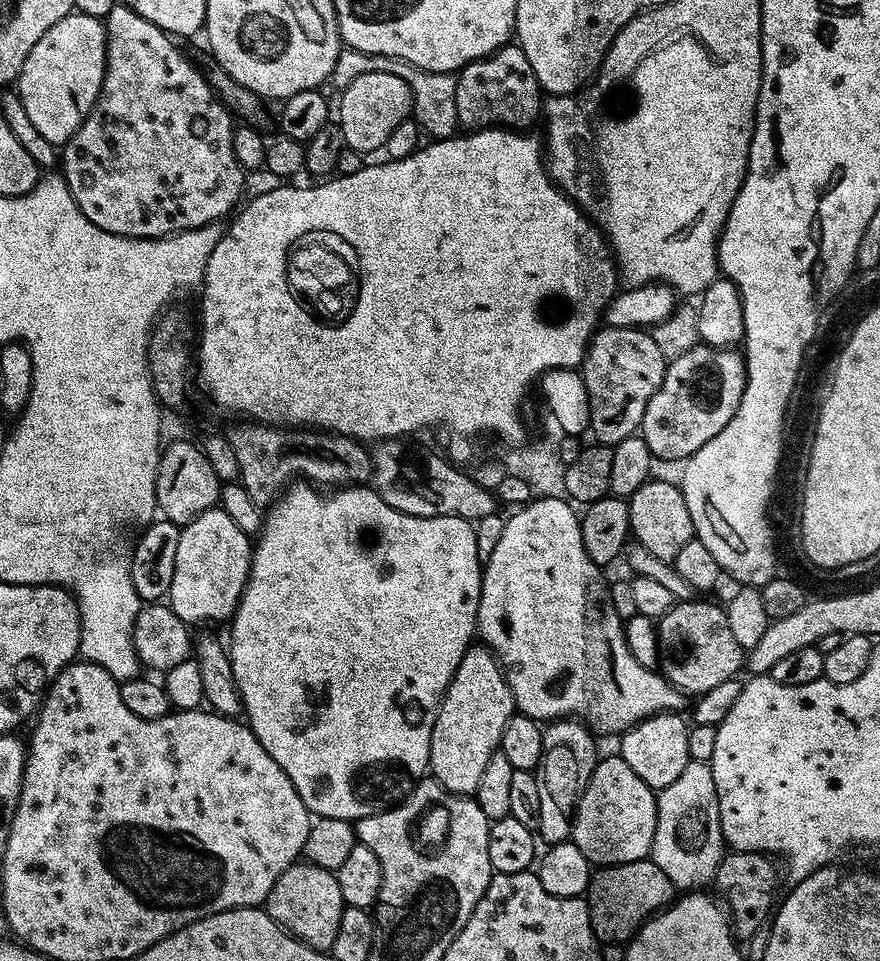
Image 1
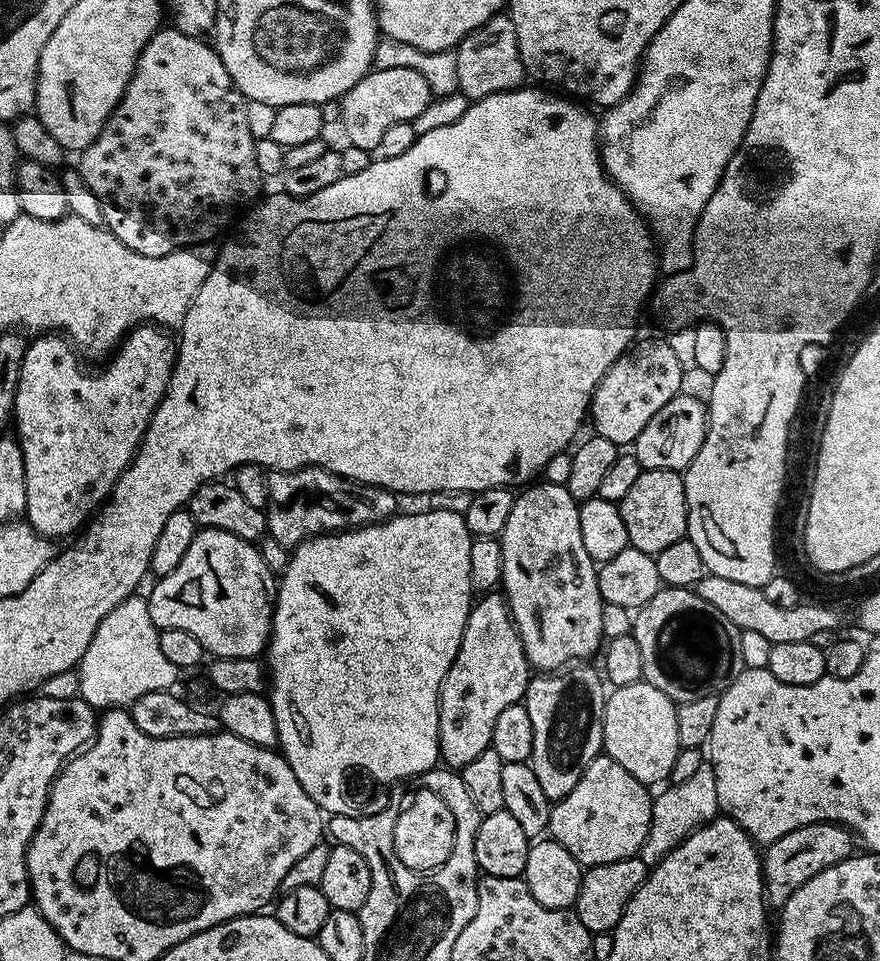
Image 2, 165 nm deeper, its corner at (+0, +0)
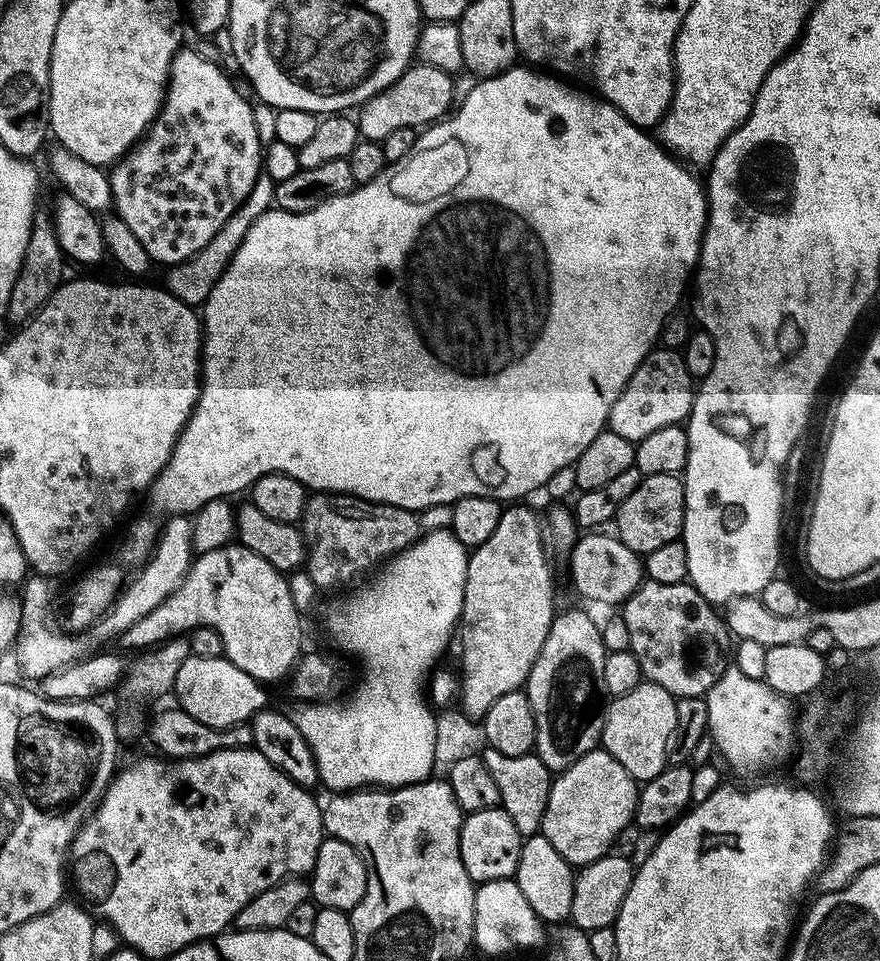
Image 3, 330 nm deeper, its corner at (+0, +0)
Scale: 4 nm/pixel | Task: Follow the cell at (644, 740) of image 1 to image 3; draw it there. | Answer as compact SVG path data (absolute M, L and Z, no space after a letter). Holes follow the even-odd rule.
M641 682L628 693L615 697L607 705L608 713L606 714L602 737L603 751L609 752L632 776L633 780L643 782L650 778L658 778L658 774L662 774L662 770L669 767L668 743L676 729L676 701L677 697L671 696L666 690L662 690L662 686L651 682Z

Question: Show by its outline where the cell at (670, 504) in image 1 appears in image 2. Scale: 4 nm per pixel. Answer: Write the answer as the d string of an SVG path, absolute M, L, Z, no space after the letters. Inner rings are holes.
M653 468L640 471L634 487L618 502L629 545L655 557L666 550L666 546L685 539L688 534L688 491L680 472Z

